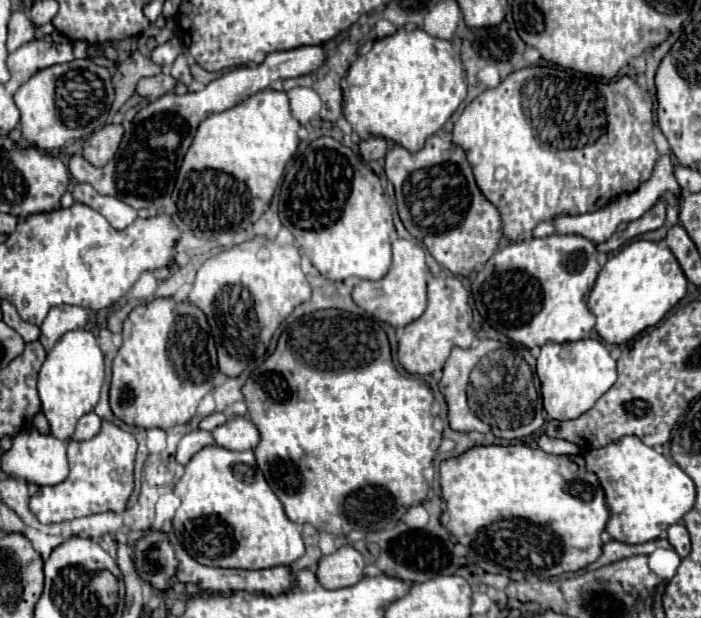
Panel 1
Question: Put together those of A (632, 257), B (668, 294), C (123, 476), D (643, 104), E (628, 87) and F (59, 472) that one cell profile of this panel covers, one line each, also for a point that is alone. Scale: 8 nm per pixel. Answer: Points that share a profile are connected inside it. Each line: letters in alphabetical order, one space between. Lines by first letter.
A B
C
D E
F

